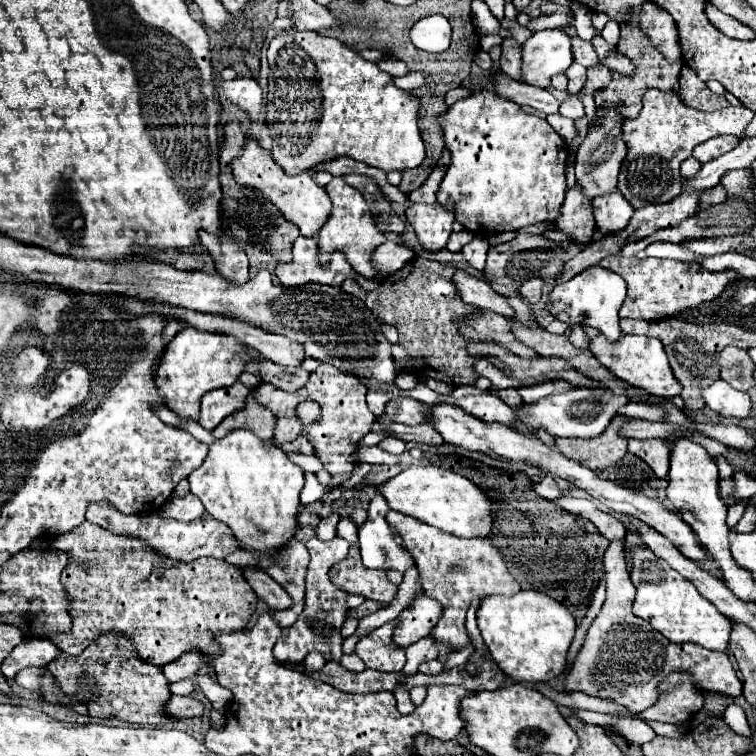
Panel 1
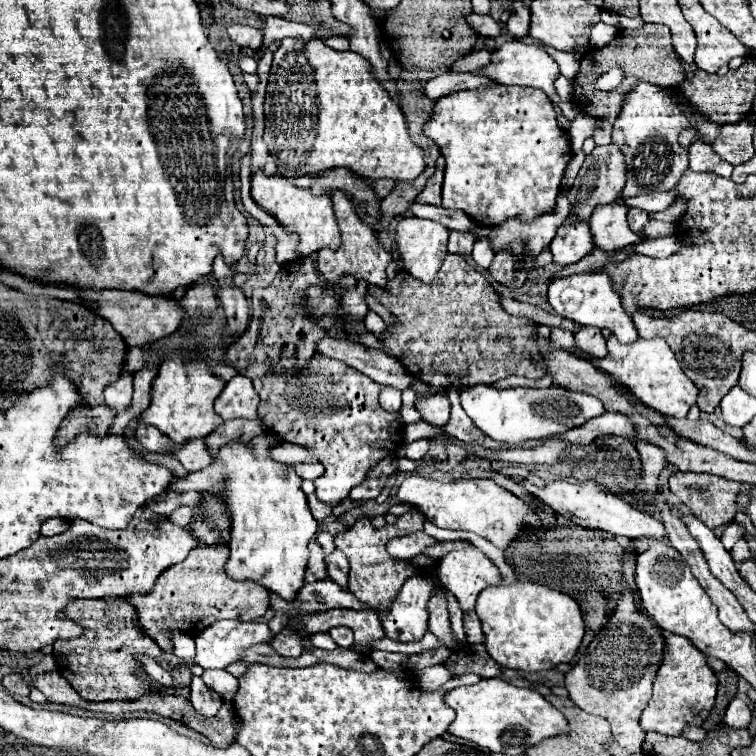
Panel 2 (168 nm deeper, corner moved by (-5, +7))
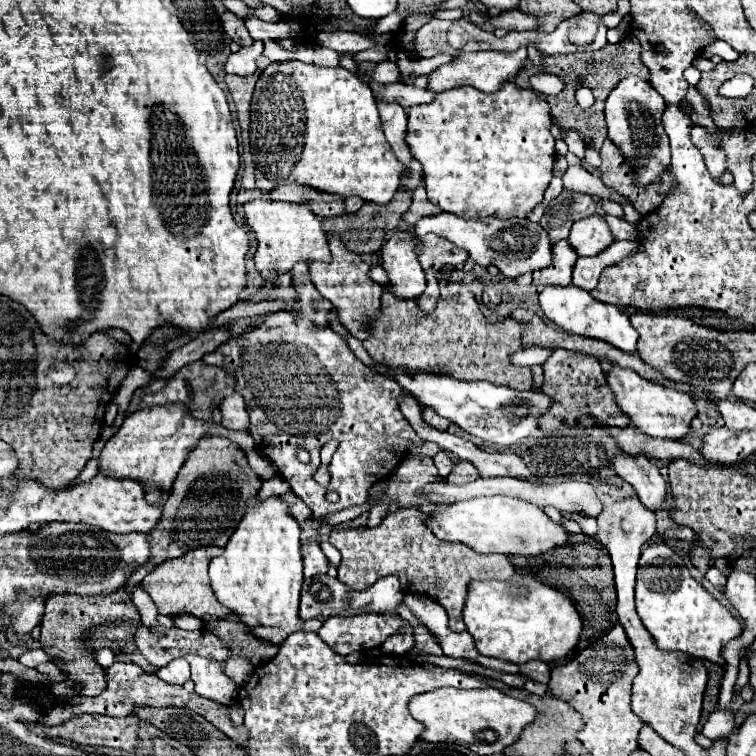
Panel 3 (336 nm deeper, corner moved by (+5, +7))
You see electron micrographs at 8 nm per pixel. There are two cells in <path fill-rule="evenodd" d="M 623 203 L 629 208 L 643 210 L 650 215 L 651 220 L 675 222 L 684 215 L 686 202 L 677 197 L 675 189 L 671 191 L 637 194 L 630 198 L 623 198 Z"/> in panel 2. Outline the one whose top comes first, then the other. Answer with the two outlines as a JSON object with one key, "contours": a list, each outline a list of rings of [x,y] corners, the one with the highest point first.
{"contours":[[[[673,189],[659,193],[637,194],[634,197],[623,198],[623,203],[629,208],[640,209],[652,215],[671,206],[675,198],[677,198],[677,192]]],[[[675,198],[671,206],[661,210],[661,212],[655,212],[655,214],[650,215],[651,220],[662,221],[662,222],[675,222],[684,215],[686,210],[686,202],[682,198]]]]}

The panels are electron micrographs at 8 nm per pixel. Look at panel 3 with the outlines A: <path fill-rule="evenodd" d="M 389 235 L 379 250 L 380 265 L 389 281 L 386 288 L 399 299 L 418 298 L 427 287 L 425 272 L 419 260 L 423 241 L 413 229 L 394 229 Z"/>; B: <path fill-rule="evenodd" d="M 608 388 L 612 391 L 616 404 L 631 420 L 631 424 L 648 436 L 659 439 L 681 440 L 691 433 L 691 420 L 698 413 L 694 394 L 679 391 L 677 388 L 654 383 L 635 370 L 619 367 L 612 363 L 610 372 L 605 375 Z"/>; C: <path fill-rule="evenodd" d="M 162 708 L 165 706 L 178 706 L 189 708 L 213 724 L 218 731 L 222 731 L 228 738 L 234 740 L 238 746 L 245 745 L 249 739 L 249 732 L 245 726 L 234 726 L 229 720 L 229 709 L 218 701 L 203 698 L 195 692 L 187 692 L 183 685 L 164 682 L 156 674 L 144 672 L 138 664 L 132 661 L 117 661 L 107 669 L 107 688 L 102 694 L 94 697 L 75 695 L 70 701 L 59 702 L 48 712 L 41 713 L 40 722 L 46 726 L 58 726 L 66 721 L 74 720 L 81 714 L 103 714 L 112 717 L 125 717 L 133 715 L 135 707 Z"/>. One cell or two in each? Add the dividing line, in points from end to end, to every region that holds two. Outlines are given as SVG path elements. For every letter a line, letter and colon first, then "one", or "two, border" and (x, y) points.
A: one
B: one
C: one

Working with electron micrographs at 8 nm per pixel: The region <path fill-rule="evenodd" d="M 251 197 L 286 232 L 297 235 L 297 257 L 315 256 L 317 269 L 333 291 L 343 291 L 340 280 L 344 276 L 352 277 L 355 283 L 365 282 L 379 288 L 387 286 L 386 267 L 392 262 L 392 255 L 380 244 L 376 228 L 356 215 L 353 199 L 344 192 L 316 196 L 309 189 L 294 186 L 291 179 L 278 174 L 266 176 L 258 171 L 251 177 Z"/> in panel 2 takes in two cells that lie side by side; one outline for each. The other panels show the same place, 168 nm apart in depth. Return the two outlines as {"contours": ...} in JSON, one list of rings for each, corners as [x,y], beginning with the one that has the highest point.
{"contours":[[[[258,171],[251,177],[251,197],[269,217],[277,220],[286,232],[297,235],[297,257],[316,256],[318,251],[324,248],[331,248],[332,251],[340,248],[340,232],[329,195],[312,195],[309,189],[294,186],[291,179],[278,174],[266,176],[263,171]]],[[[336,191],[330,195],[334,209],[334,216],[340,232],[340,248],[332,251],[331,248],[319,250],[315,258],[317,260],[317,269],[326,278],[329,287],[333,291],[343,291],[343,283],[340,282],[344,276],[350,276],[355,283],[365,282],[367,285],[373,284],[384,288],[387,286],[386,267],[392,262],[392,255],[386,251],[380,244],[377,230],[362,221],[356,215],[353,199],[349,199],[342,191]]]]}

